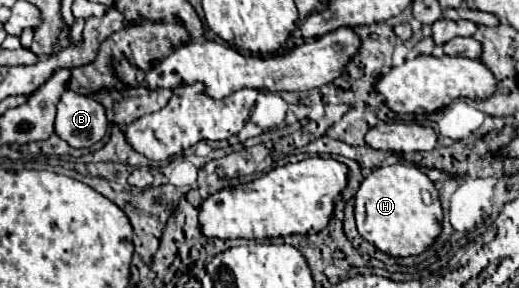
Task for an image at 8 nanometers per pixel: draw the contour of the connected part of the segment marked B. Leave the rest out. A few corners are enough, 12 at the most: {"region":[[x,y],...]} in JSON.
{"region":[[65,91],[55,133],[73,149],[99,143],[105,107]]}

